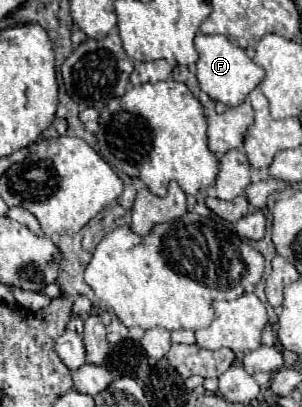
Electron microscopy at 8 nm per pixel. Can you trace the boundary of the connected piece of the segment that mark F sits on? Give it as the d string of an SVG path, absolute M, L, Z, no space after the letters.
M197 33L195 37L195 49L199 53L197 61L197 79L201 89L213 99L221 101L227 107L237 107L241 105L247 95L263 81L265 71L245 53L245 49L237 47L223 35L203 35Z

